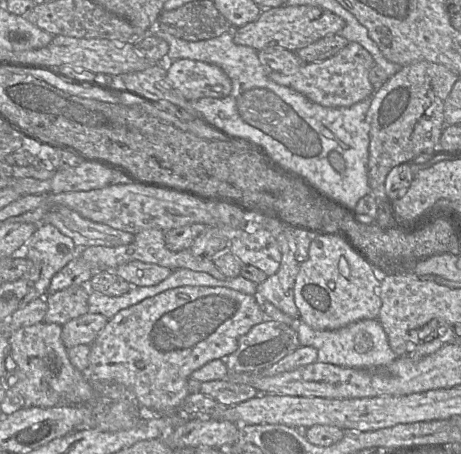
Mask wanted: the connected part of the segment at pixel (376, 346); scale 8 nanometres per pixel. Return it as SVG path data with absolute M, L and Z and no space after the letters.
M262 301L264 320L274 320L291 325L297 332L300 346L311 346L317 350L317 361L344 368L377 368L392 363L396 354L392 351L388 336L378 319L366 319L353 322L337 330L315 330L300 318L294 319L280 311L272 303Z

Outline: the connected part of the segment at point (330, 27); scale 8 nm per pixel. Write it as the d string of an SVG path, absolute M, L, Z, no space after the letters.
M298 5L262 9L255 21L233 29L235 44L248 46L257 51L286 49L297 52L327 35L340 33L346 25L341 17L317 6Z

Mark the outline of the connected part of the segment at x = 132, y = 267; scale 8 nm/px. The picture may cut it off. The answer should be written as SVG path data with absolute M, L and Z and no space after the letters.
M131 261L118 266L114 272L132 286L154 286L165 280L171 270L166 267L141 261Z

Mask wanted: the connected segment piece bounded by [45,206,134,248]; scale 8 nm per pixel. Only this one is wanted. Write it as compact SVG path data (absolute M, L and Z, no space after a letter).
M65 207L51 209L45 221L55 226L62 234L72 239L76 247L116 247L130 244L134 235L96 223L82 217L76 211Z

